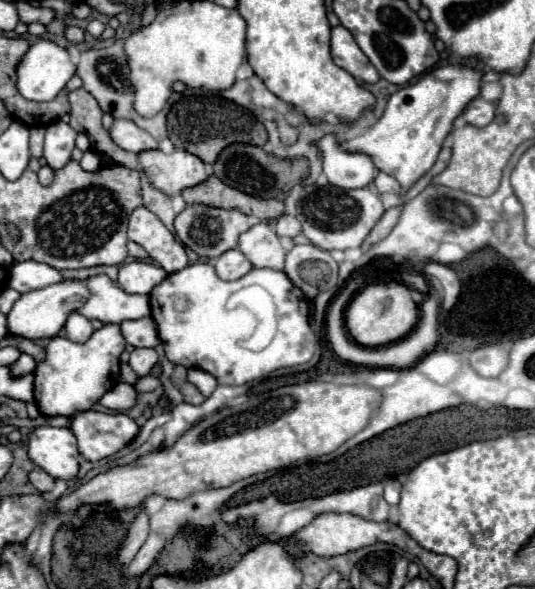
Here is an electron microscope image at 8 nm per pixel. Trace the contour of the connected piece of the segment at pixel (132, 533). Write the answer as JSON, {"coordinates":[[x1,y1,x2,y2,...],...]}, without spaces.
{"coordinates":[[142,508,138,512,138,516,134,518,134,522,128,528,128,536,122,544,122,566,128,566,134,558,134,554,140,550,140,546,144,544,144,540,148,538,148,512,146,508]]}

